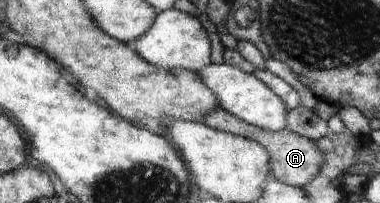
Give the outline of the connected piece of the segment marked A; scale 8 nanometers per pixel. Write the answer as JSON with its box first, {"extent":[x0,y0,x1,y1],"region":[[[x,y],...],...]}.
{"extent":[201,108,326,187],"region":[[[215,108],[215,111],[212,111],[210,115],[203,116],[201,123],[209,125],[210,128],[217,129],[218,131],[233,134],[233,136],[243,136],[247,140],[262,145],[271,156],[270,176],[293,187],[303,187],[305,184],[310,184],[311,180],[315,179],[315,176],[321,174],[323,164],[326,163],[326,154],[318,148],[315,141],[308,140],[306,137],[290,132],[287,129],[269,132],[253,124],[247,124],[246,121],[239,120],[238,117],[220,108]]]}

